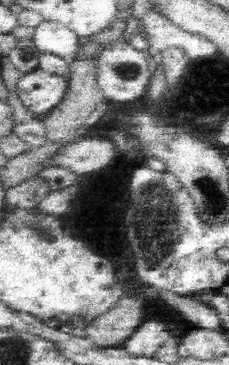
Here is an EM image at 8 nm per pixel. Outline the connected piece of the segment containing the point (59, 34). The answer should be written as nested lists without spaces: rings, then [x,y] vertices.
[[[44,20],[34,29],[34,43],[41,53],[53,53],[69,59],[77,51],[79,37],[64,27]]]

